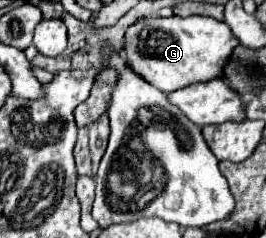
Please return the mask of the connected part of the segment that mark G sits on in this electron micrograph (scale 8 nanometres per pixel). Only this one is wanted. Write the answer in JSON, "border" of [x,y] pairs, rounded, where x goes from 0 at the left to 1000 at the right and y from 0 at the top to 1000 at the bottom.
{"border":[[[782,67],[556,76],[481,118],[466,244],[549,345],[586,361],[617,395],[639,395],[737,345],[835,328],[842,277],[887,193],[895,168],[857,101]]]}

